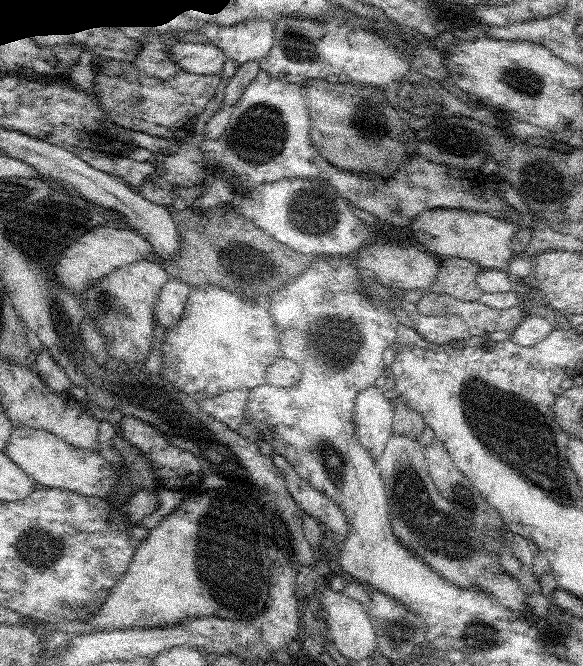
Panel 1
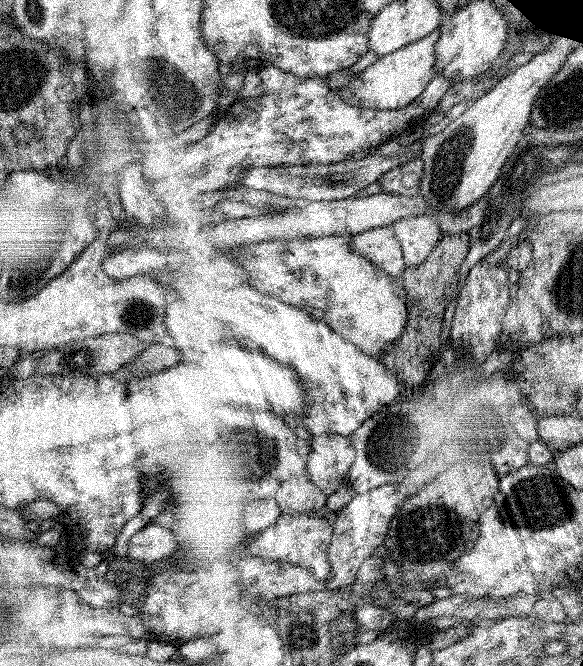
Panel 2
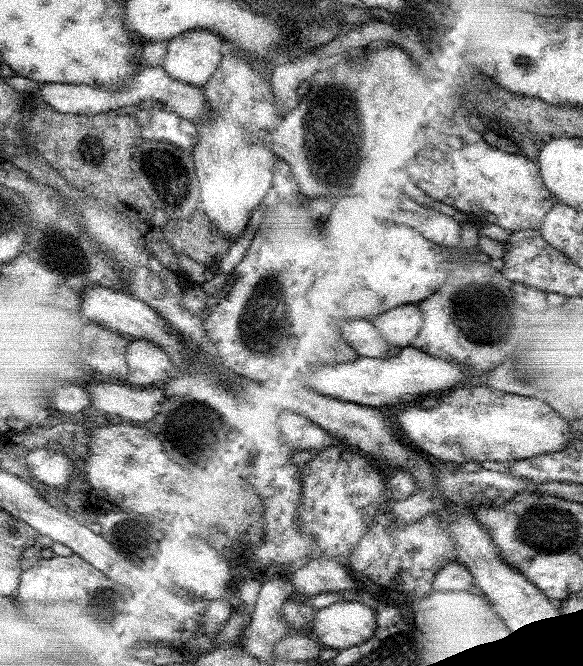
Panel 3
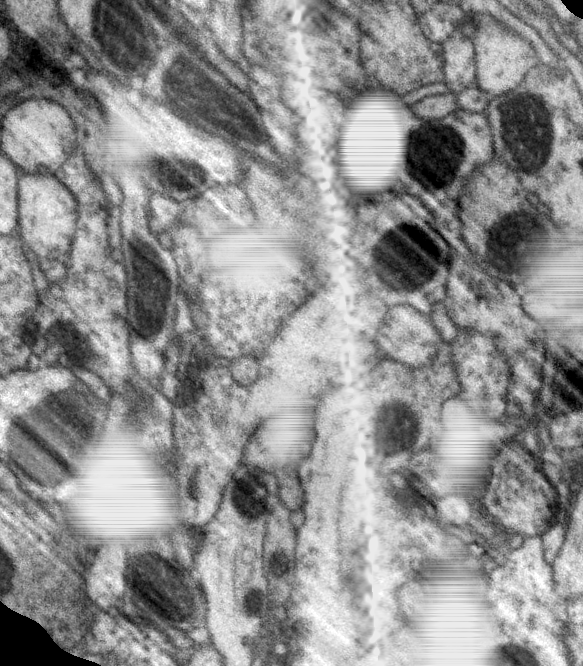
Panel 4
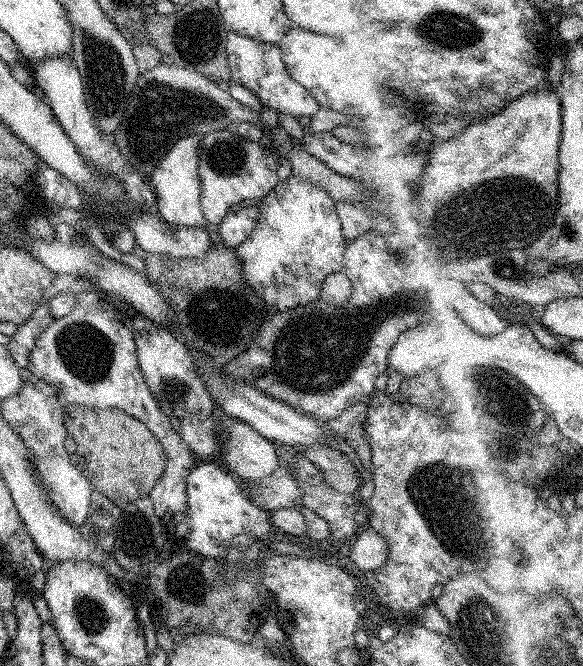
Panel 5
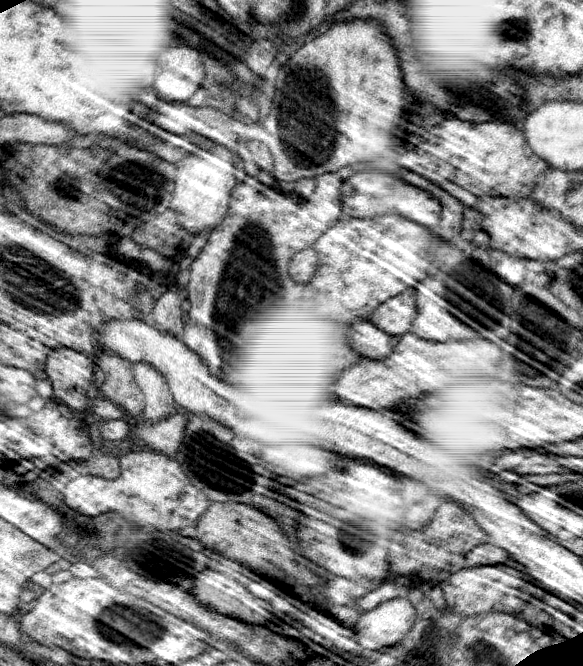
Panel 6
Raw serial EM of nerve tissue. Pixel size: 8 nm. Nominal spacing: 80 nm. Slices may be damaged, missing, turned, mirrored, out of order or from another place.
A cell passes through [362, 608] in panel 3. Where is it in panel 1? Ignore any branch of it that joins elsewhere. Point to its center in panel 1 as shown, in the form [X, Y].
[243, 41]

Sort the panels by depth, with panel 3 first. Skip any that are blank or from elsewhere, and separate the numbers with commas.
3, 6, 5, 1, 4, 2

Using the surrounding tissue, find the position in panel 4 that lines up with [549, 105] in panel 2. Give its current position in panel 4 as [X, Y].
[132, 64]

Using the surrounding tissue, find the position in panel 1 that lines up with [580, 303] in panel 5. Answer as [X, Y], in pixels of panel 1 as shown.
[338, 630]

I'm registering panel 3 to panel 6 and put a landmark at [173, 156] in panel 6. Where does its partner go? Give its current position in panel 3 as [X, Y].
[198, 152]

